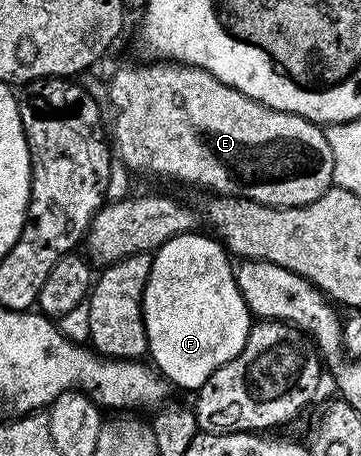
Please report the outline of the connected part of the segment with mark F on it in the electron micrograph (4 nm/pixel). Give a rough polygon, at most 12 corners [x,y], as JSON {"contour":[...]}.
{"contour":[[201,231],[152,254],[156,372],[201,389],[251,324],[234,262]]}

